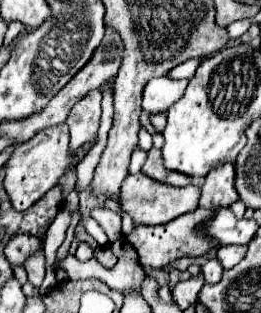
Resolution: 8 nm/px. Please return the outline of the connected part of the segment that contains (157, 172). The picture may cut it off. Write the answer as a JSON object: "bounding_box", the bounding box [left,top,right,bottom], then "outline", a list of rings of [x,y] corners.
{"bounding_box":[141,147,195,187],"outline":[[[155,147],[149,149],[147,161],[145,161],[141,173],[147,175],[147,177],[151,177],[151,179],[155,179],[155,181],[159,181],[159,183],[169,183],[169,185],[177,183],[173,187],[185,187],[189,183],[195,183],[195,179],[189,179],[185,175],[177,175],[175,171],[165,171],[165,167],[161,163],[161,151],[155,149]]]}

